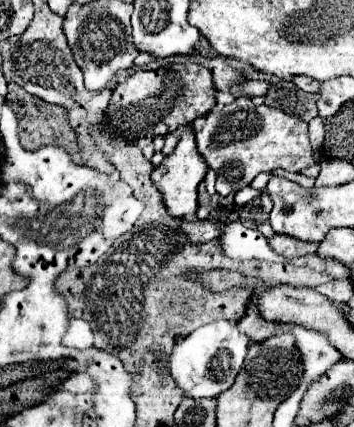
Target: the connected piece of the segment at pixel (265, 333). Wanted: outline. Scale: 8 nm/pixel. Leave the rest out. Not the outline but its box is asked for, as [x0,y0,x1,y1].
[238,306,290,344]

